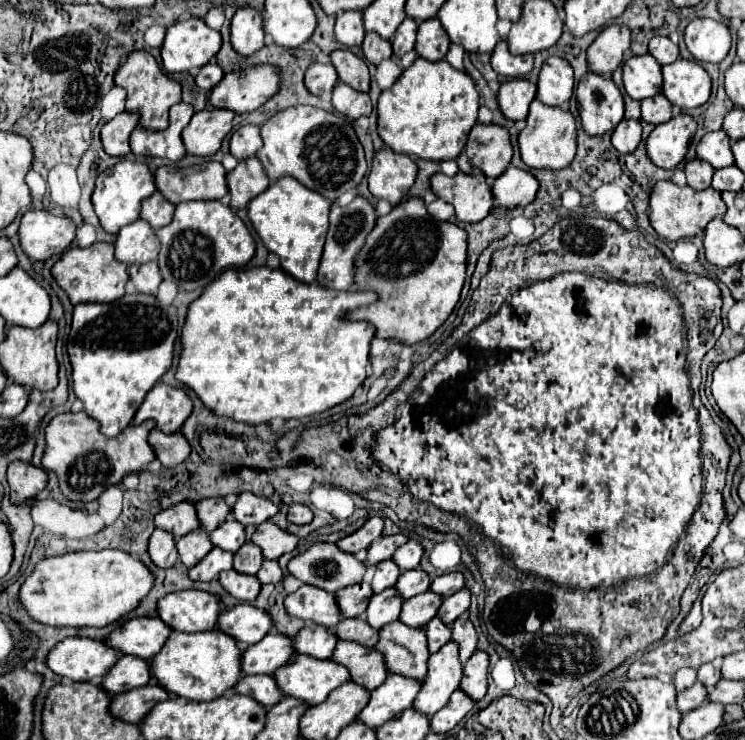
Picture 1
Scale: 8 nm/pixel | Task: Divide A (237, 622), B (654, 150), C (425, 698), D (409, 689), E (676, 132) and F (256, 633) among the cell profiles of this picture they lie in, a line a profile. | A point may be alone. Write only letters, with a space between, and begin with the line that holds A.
A F
B E
C
D

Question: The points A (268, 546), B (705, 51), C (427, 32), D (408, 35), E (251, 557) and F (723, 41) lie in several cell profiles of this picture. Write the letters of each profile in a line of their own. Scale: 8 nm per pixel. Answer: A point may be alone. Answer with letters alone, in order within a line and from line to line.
A
B F
C
D
E

